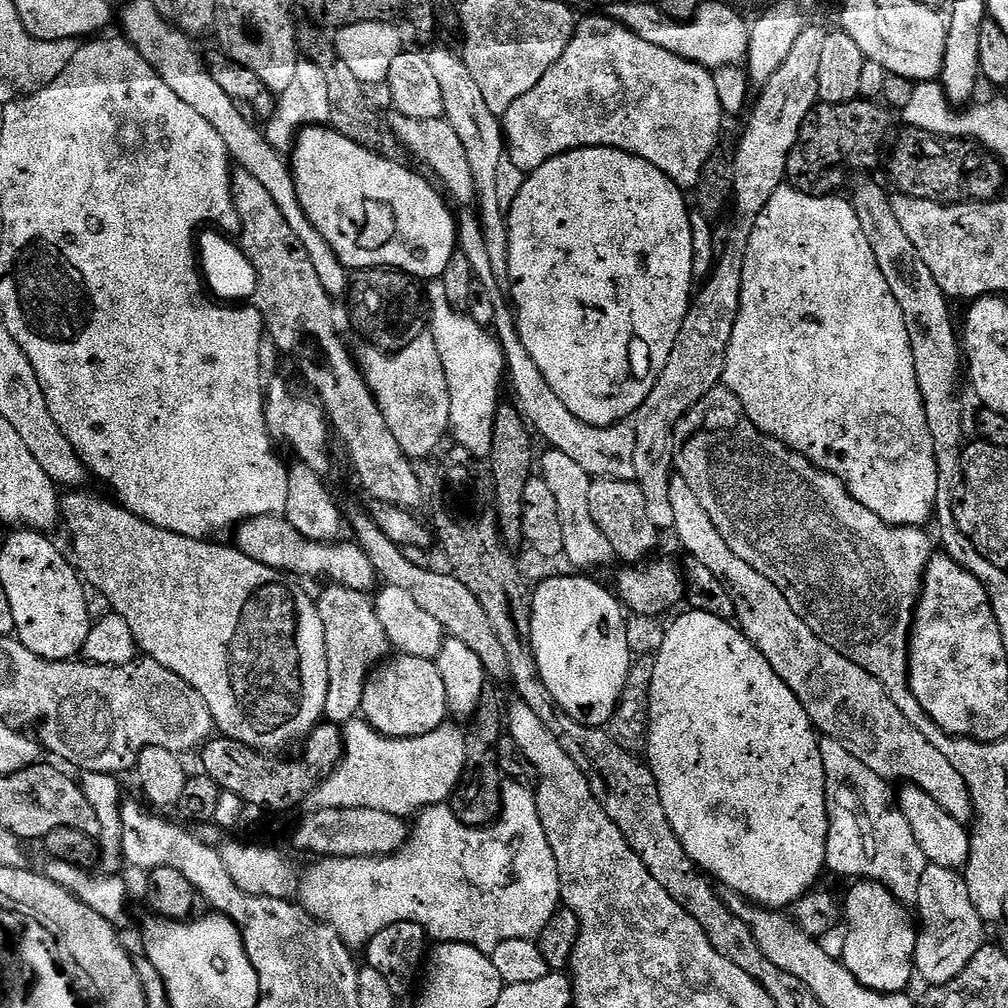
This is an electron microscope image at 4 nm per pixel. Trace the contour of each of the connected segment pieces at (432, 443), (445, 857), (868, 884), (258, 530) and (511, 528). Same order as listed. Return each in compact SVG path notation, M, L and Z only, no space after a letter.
M431 331L421 332L410 346L391 359L389 353L380 348L364 346L360 356L358 352L358 367L364 373L368 389L377 397L376 405L386 418L386 426L390 426L390 434L398 438L398 446L402 446L413 462L426 459L450 432L450 390L446 386L446 372L442 370L442 358L438 358L438 346Z
M515 782L505 783L502 787L502 802L504 805L500 807L500 819L496 821L495 824L486 827L486 828L468 828L464 825L460 819L453 814L451 807L447 803L435 804L434 806L430 806L429 808L425 808L423 812L419 813L415 817L414 823L410 828L410 835L408 837L408 843L404 845L403 848L400 849L399 852L393 854L393 856L367 856L366 858L324 858L319 861L320 865L317 868L311 870L310 874L306 875L299 881L298 884L298 900L302 905L304 911L308 912L313 916L317 921L326 922L329 928L333 928L335 932L340 935L341 940L344 941L345 944L348 945L349 949L357 950L356 948L363 949L366 945L370 943L370 941L374 938L374 934L378 934L382 930L386 930L386 926L390 926L391 924L417 924L418 926L422 926L424 928L425 933L433 941L443 942L449 944L450 942L458 942L459 944L469 944L470 946L474 946L478 950L482 950L486 953L491 953L495 950L496 947L499 946L502 942L510 942L511 940L535 940L537 936L539 936L540 931L542 930L542 926L546 926L546 922L550 922L550 918L554 913L556 913L556 909L558 905L561 903L560 899L560 879L558 878L558 866L554 862L554 854L550 850L550 842L546 838L546 830L542 830L542 822L540 821L540 815L538 814L538 806L536 805L536 794L535 791L529 785L526 784L517 784Z
M860 878L842 900L842 920L846 925L846 946L842 963L862 986L875 992L899 992L914 980L917 925L908 917L903 903L876 880Z
M283 515L259 516L253 520L246 520L235 529L234 535L235 547L239 548L242 554L254 558L254 562L262 562L266 566L277 568L279 572L295 574L297 577L329 576L332 584L341 584L359 592L371 593L377 587L376 570L359 544L323 544L307 540Z
M501 402L494 414L494 438L492 439L492 455L490 471L496 495L496 517L500 523L500 534L504 543L509 546L518 545L524 539L522 530L522 493L526 490L526 482L534 475L534 461L538 451L532 445L534 432L524 413L512 402Z

